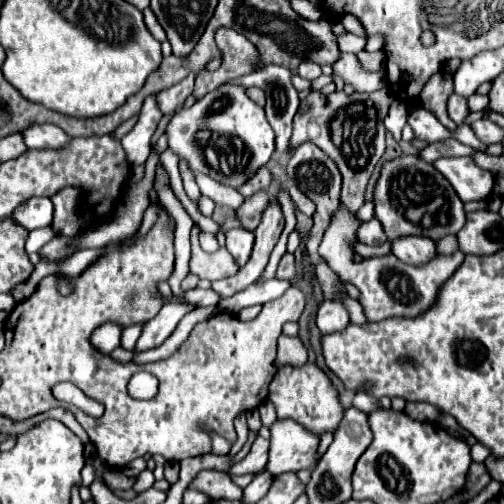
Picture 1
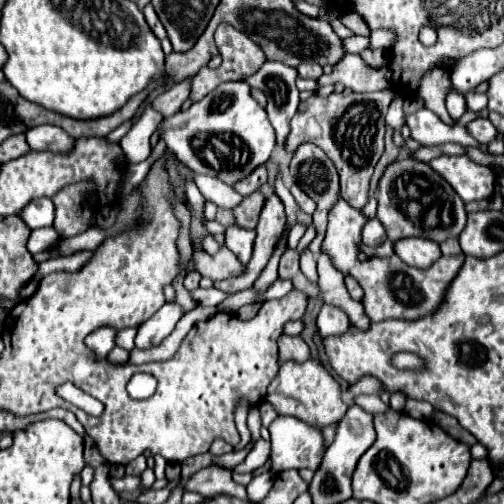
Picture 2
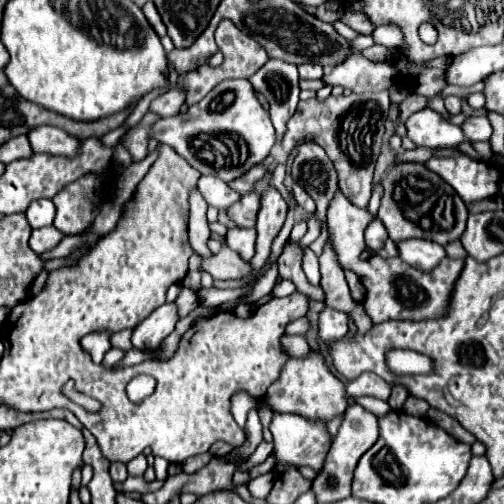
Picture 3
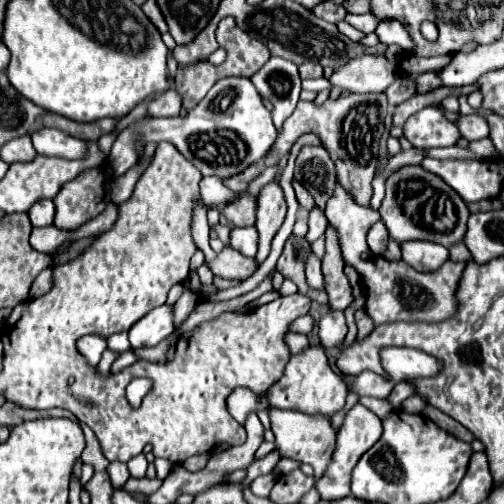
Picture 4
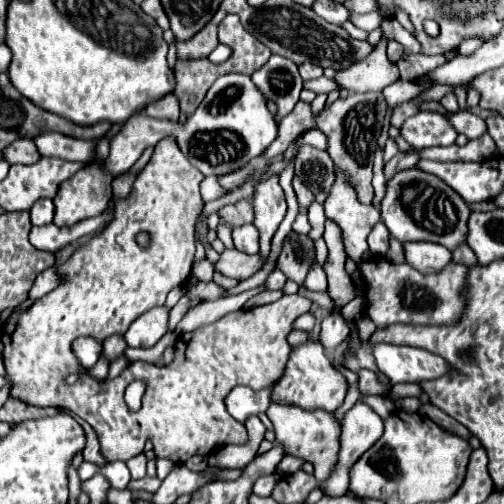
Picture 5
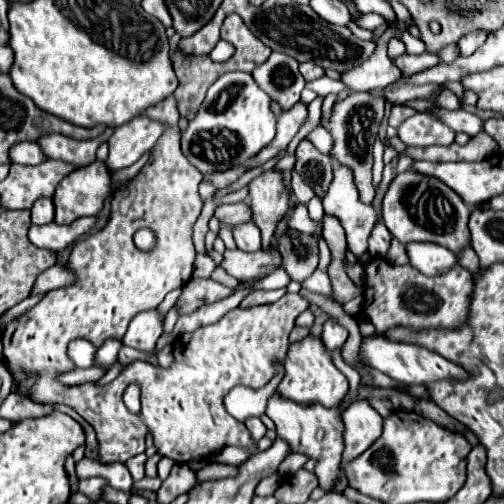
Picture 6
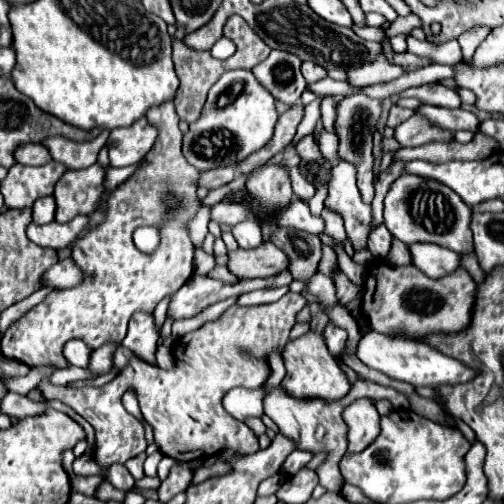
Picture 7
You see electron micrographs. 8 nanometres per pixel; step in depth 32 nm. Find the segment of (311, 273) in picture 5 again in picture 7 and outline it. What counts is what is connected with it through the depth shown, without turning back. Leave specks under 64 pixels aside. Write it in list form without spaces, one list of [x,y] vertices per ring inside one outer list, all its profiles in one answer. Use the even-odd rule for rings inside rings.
[[[316,272],[312,278],[308,278],[306,288],[308,288],[308,292],[312,292],[314,296],[318,296],[324,306],[334,304],[334,284],[332,284],[330,276],[324,276],[322,272]]]

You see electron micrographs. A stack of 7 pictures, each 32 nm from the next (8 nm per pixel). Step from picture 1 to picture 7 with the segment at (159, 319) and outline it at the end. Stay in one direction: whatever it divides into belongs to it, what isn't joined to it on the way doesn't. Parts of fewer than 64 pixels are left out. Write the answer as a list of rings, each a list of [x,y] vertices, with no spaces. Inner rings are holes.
[[[136,312],[128,324],[128,334],[122,340],[122,344],[128,346],[132,352],[136,352],[142,360],[154,364],[158,336],[160,336],[160,332],[154,324],[154,314],[152,312]]]

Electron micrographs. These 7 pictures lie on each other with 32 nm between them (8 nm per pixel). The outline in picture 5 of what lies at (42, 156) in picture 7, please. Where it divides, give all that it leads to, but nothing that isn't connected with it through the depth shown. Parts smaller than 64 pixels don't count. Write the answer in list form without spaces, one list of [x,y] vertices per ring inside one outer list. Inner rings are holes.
[[[30,138],[14,140],[12,144],[8,144],[4,148],[2,156],[8,164],[34,164],[40,158],[40,154],[36,152],[36,146],[32,144]]]

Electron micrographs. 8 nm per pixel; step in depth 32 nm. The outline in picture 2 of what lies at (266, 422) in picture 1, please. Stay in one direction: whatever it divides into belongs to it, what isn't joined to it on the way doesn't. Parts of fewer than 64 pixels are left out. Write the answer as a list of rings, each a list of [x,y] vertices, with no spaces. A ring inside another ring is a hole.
[[[264,401],[259,405],[259,412],[261,415],[262,426],[266,428],[268,428],[269,425],[278,416],[273,406],[267,401]]]

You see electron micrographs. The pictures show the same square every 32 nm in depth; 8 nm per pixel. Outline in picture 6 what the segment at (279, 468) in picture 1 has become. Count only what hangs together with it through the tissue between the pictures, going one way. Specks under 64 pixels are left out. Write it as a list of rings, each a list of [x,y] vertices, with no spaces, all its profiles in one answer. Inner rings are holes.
[[[272,394],[268,400],[266,416],[276,424],[276,434],[280,440],[284,440],[290,446],[290,452],[304,454],[312,460],[316,460],[316,478],[320,486],[326,490],[328,484],[336,478],[338,464],[340,464],[340,452],[344,450],[342,446],[342,434],[344,434],[344,424],[340,418],[338,408],[320,408],[320,404],[304,408],[302,404],[290,402],[290,400],[280,400],[280,396]]]

